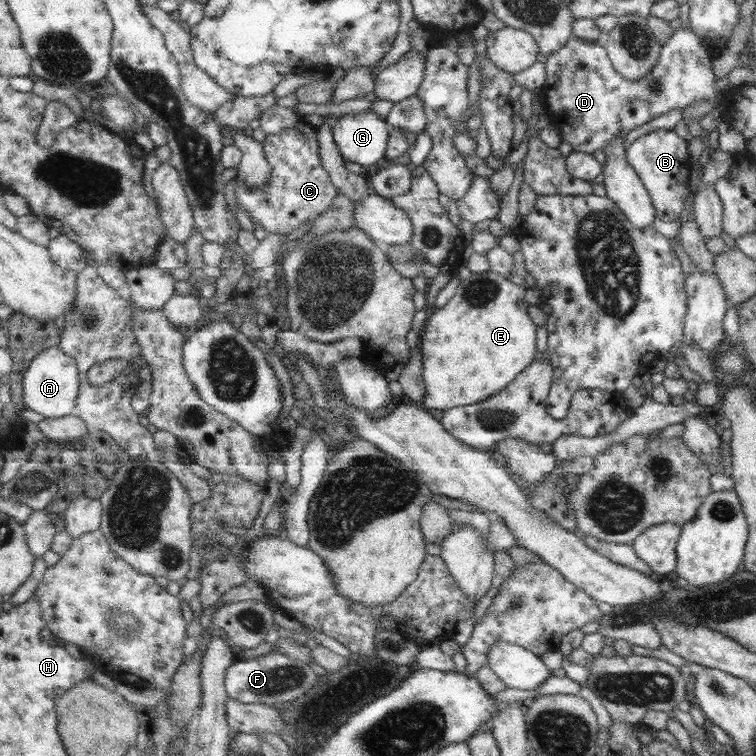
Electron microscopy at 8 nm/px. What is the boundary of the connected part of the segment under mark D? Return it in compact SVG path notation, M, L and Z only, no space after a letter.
M687 29L671 32L669 39L660 48L657 60L647 74L639 80L623 78L612 67L602 43L594 43L571 36L561 48L550 52L544 64L545 80L537 97L543 99L542 109L547 114L550 126L556 127L560 139L571 146L572 152L592 154L595 150L603 151L609 141L620 134L631 132L635 126L647 124L651 118L661 116L673 109L683 109L699 101L709 101L714 107L715 92L714 74L711 68L712 59L701 47L699 38Z

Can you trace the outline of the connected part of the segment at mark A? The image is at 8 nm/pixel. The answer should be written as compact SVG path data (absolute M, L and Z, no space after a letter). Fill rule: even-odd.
M51 347L38 354L24 374L26 406L46 418L61 418L76 413L80 393L80 370L76 360L61 347Z

